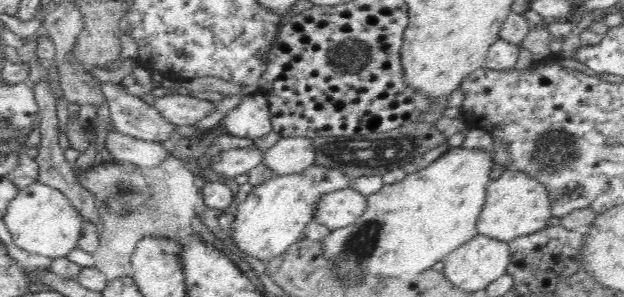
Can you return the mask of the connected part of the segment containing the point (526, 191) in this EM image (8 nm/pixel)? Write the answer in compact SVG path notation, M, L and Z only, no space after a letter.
M504 170L496 180L491 180L486 187L486 201L478 215L476 231L492 239L505 242L516 237L536 233L548 227L548 219L552 215L546 186L530 174L518 170Z

